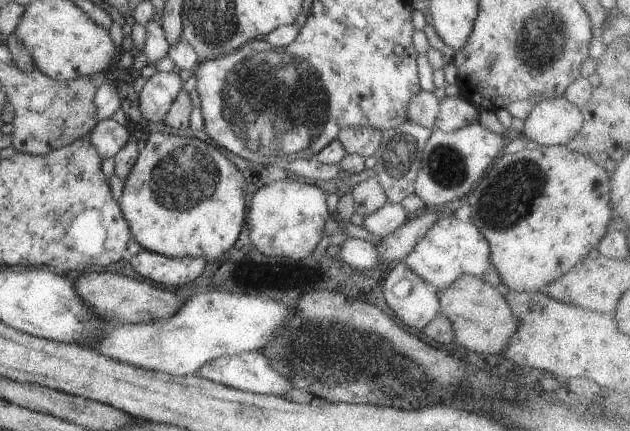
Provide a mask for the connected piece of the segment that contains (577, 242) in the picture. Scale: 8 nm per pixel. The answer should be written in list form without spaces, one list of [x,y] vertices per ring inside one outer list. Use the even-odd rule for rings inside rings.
[[[532,145],[517,153],[503,152],[489,168],[488,172],[467,196],[471,209],[471,220],[483,233],[490,246],[490,262],[498,270],[500,279],[511,291],[541,291],[546,284],[561,278],[569,272],[593,248],[598,248],[601,239],[606,235],[609,226],[614,225],[610,204],[610,178],[603,166],[598,165],[584,154],[572,151],[566,145]]]

